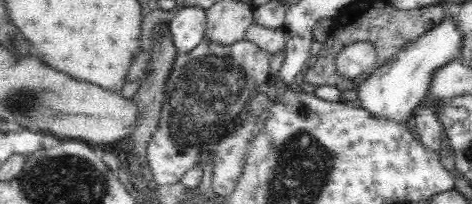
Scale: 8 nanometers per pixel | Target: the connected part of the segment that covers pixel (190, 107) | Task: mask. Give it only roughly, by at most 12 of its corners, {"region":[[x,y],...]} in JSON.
{"region":[[247,39],[177,54],[147,148],[180,182],[270,80]]}

